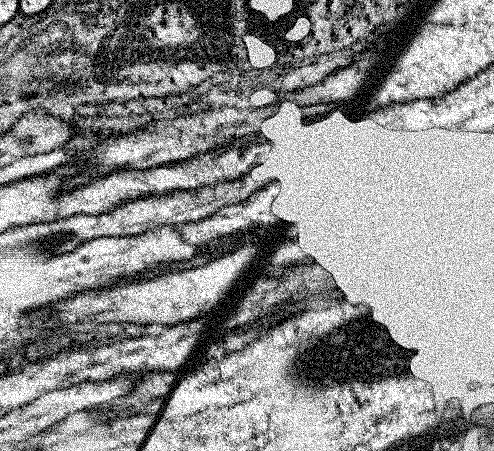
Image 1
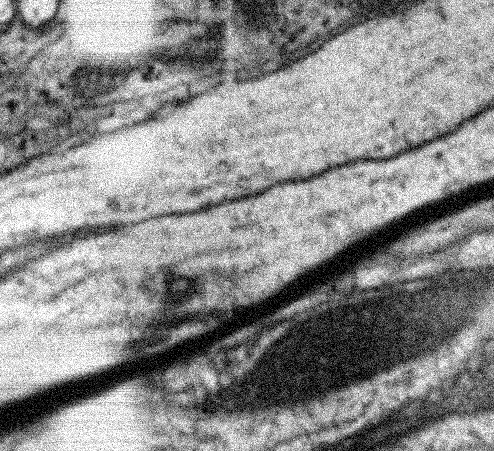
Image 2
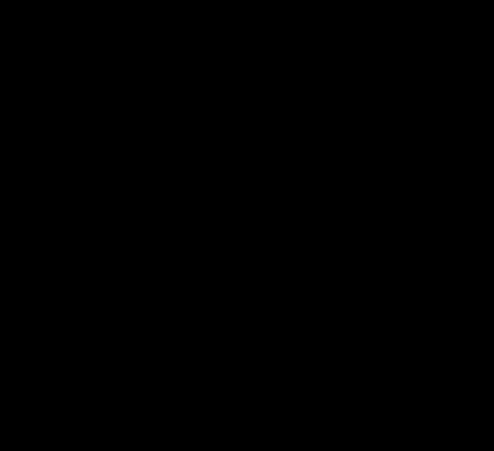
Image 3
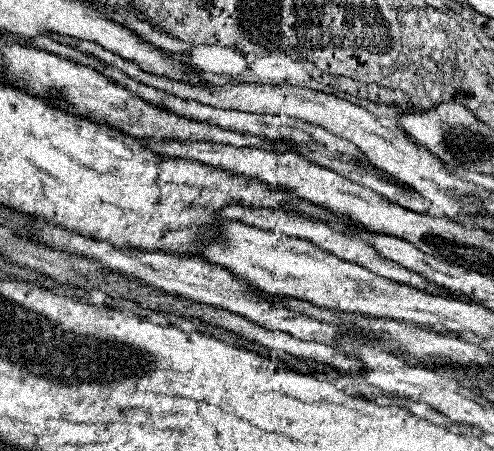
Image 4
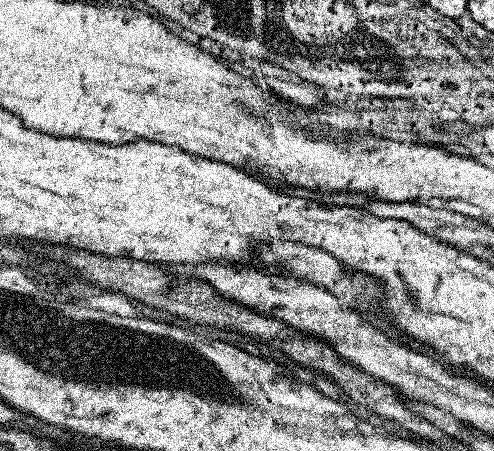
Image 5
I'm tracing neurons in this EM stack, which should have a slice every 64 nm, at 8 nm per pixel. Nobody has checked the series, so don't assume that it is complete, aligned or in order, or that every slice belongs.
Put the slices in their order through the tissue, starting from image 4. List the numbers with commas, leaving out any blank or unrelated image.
4, 1, 5, 2

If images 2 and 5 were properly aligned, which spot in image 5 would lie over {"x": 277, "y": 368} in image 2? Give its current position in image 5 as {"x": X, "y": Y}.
{"x": 209, "y": 373}

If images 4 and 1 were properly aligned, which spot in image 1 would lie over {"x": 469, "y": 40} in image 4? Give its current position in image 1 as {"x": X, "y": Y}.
{"x": 19, "y": 49}

